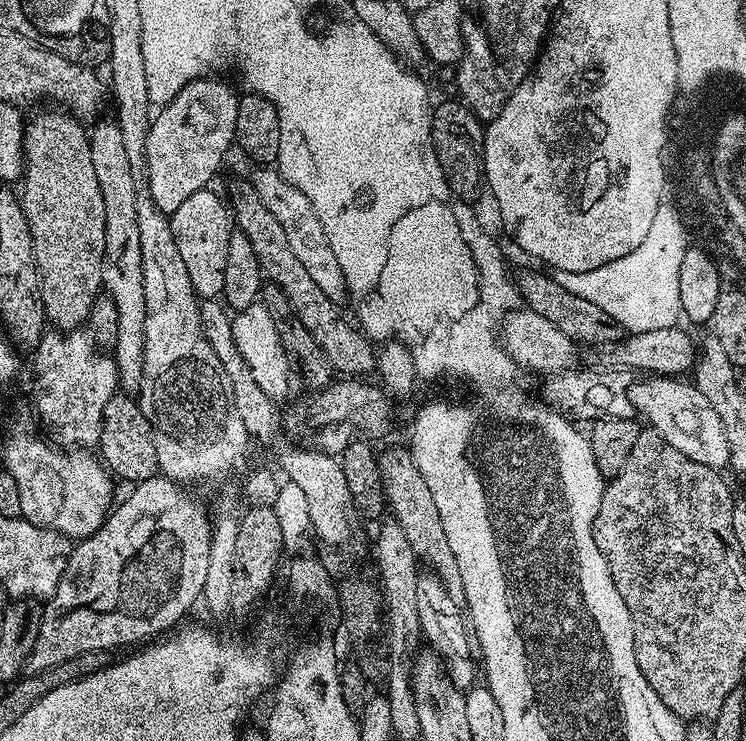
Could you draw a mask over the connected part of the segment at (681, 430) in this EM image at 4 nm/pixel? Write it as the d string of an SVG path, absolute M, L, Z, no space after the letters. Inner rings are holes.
M649 375L646 380L634 382L628 387L630 402L634 402L637 413L645 416L647 423L660 433L660 437L674 450L682 450L686 458L694 458L694 462L702 462L702 466L724 470L729 467L728 443L726 430L722 430L722 422L718 414L706 402L706 394L698 391L695 383L683 384L683 379L671 376Z

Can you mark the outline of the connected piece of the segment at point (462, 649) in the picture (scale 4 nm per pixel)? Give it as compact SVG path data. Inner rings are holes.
M430 570L421 571L418 578L418 618L426 644L428 640L427 647L440 657L444 670L452 679L452 683L461 690L473 687L475 680L472 679L475 678L476 672L478 676L478 668L477 665L476 668L472 665L474 648L470 643L470 628L466 623L465 613L462 611L457 597L452 596L446 590L444 583Z

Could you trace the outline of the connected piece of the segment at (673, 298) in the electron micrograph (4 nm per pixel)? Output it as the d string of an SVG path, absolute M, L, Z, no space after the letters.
M661 202L658 214L654 214L654 223L638 250L630 250L626 258L606 262L606 266L598 266L598 270L556 272L555 278L558 286L566 286L570 294L578 294L592 300L594 306L602 306L625 333L661 330L681 319L678 270L682 266L682 254L686 254L689 247L690 233L683 224L679 207L672 202Z

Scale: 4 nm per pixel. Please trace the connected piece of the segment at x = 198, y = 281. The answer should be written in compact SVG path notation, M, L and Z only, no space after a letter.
M205 190L190 194L178 210L170 213L174 246L186 265L186 274L190 274L192 289L200 300L214 300L223 293L226 274L226 249L230 247L230 238L234 231L234 216L229 205L224 204L212 193Z

